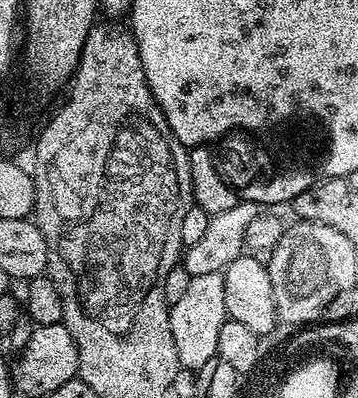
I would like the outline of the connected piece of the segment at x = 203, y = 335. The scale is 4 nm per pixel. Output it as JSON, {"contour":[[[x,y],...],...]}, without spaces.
{"contour":[[[221,272],[191,276],[180,302],[169,305],[172,342],[176,344],[179,365],[196,370],[218,354],[220,326],[227,320],[224,306],[224,280]]]}

